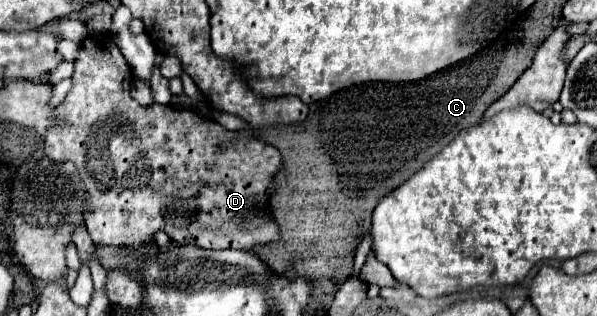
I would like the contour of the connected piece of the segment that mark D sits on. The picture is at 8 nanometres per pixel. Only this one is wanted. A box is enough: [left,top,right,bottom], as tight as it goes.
[45,34,281,250]

